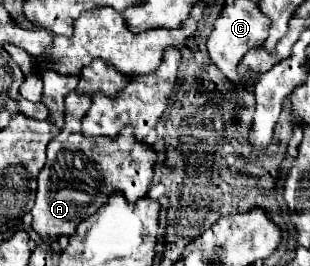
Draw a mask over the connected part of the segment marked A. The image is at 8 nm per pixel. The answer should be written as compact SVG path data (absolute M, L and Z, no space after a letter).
M95 58L89 66L85 66L79 74L79 86L65 98L65 126L47 146L47 162L43 172L39 172L37 200L31 210L33 214L33 230L43 238L53 236L71 236L79 222L95 212L101 204L105 204L105 188L111 192L123 192L129 202L137 202L143 198L151 186L155 176L153 168L157 162L157 152L145 142L137 142L133 128L123 128L115 138L109 136L83 136L81 120L91 108L91 100L95 92L103 92L107 96L117 96L125 86L127 78L113 64Z

